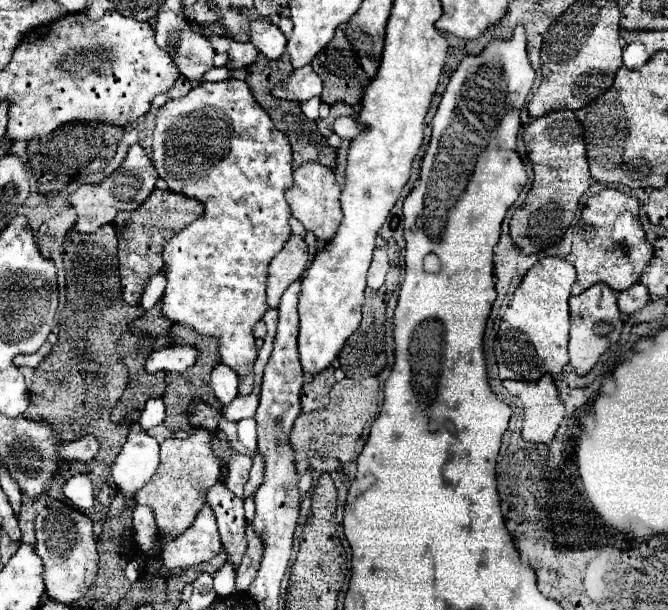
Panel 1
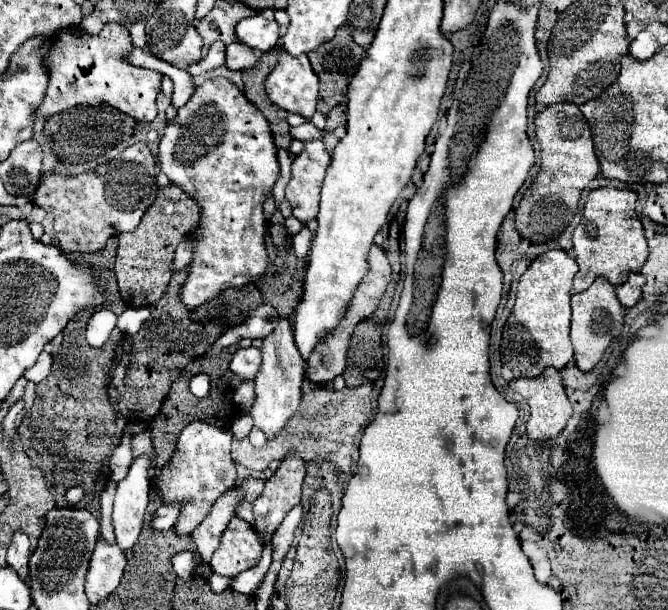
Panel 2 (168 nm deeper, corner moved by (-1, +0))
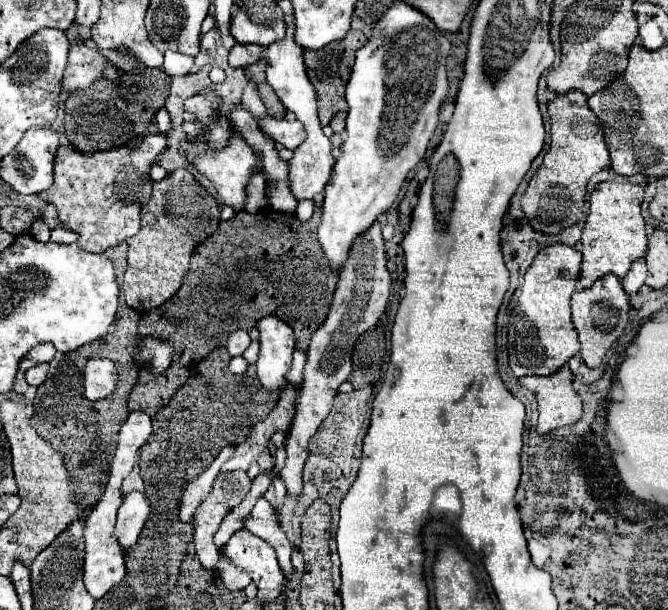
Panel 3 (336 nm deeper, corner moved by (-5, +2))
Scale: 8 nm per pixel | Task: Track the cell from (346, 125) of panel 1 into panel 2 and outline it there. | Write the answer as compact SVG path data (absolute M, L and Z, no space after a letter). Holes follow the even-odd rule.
M307 122L307 124L301 124L301 126L295 126L291 130L291 134L297 138L297 140L315 140L315 138L323 138L325 136L325 130L317 128L315 124Z

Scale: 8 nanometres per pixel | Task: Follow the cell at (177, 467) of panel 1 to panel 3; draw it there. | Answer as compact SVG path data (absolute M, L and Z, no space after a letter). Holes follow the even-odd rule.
M229 472L223 476L217 476L213 490L209 498L197 508L193 520L195 520L195 548L201 564L209 570L217 568L219 552L213 544L213 534L217 532L217 526L225 518L229 510L233 510L245 494L251 488L251 478L247 472Z

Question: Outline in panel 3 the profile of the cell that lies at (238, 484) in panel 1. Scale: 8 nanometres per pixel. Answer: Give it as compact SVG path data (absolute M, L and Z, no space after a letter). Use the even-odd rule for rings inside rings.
M265 498L257 500L253 512L245 520L245 528L249 532L253 532L255 536L263 538L265 542L269 542L275 548L279 566L281 566L285 578L291 580L291 552L293 552L293 546L291 546L287 534L283 532L281 524L275 516L275 510L269 506L269 502Z

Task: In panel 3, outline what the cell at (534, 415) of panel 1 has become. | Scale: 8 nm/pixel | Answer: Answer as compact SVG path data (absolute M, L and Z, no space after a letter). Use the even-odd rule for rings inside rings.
M565 364L551 376L523 376L519 382L537 396L539 402L539 422L537 432L545 434L549 430L575 424L581 414L581 398L573 390L571 370Z

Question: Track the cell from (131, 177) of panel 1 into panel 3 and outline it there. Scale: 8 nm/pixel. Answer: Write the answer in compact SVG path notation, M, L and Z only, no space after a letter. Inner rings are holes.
M151 134L133 150L121 146L95 154L81 154L69 146L59 146L55 156L55 182L39 196L56 207L65 226L79 234L77 244L81 248L105 252L139 232L139 210L151 194L149 170L165 144L165 136Z

